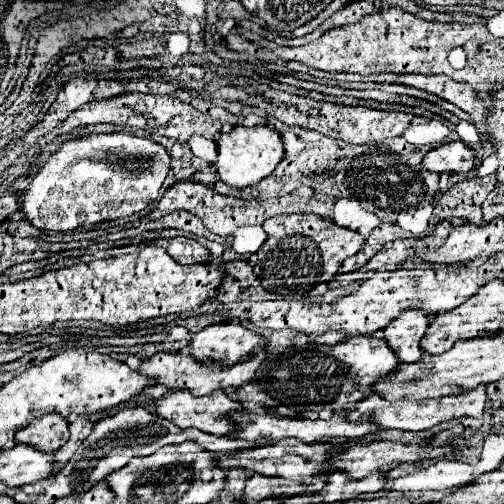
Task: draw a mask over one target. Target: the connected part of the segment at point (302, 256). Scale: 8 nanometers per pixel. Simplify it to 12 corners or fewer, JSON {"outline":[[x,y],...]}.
{"outline":[[316,214],[272,216],[264,290],[306,296],[364,244]]}

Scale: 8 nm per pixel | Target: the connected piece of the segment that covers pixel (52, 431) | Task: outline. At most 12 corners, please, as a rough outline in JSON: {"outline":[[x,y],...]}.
{"outline":[[52,412],[18,430],[16,444],[58,450],[66,418]]}

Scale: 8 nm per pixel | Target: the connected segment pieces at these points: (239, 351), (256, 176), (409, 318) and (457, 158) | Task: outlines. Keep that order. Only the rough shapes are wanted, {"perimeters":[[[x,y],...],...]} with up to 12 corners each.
{"perimeters":[[[210,324],[194,334],[196,360],[236,364],[264,338],[242,324]],[[272,126],[220,134],[214,166],[222,182],[256,186],[284,146]],[[424,310],[402,312],[384,338],[402,362],[418,362]],[[464,142],[432,148],[422,166],[430,172],[468,172],[474,152]]]}

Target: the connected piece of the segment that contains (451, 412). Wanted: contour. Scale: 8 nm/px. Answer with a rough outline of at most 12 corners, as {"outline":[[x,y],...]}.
{"outline":[[486,384],[424,400],[370,394],[346,420],[380,428],[428,430],[440,422],[480,418]]}

